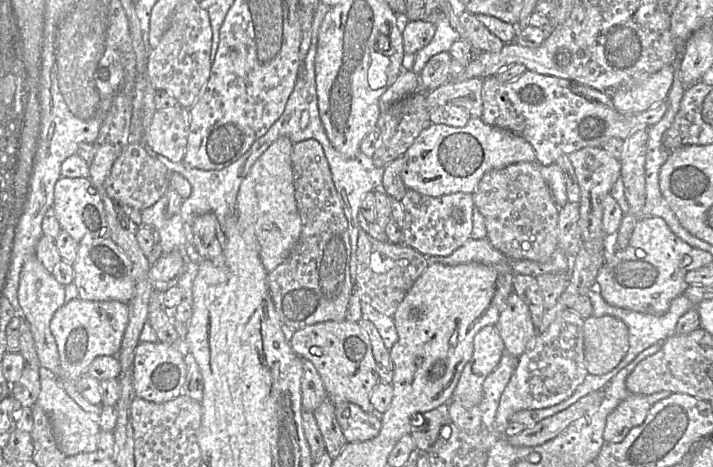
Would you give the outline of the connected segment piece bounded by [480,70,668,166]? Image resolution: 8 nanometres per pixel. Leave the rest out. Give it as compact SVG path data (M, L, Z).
M526 70L516 80L505 83L500 82L495 76L490 76L483 82L483 112L480 118L490 126L508 130L523 137L534 148L536 161L549 166L563 154L569 155L584 147L603 147L610 138L626 139L638 129L649 128L662 119L668 108L665 99L641 113L623 114L614 107L610 94L576 81L538 74L530 70Z

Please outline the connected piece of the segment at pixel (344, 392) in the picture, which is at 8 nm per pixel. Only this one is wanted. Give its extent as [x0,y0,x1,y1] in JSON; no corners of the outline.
[289,319,379,413]

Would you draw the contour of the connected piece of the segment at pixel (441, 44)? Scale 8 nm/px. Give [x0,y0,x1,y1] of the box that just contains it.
[412,17,460,74]

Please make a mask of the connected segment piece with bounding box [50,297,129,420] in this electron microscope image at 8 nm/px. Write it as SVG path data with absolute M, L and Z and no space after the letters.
M76 298L65 302L53 315L50 328L56 340L60 370L57 377L68 395L86 412L99 420L102 405L87 401L76 388L77 379L88 372L92 361L102 355L117 356L129 321L127 303L117 300L92 301Z

